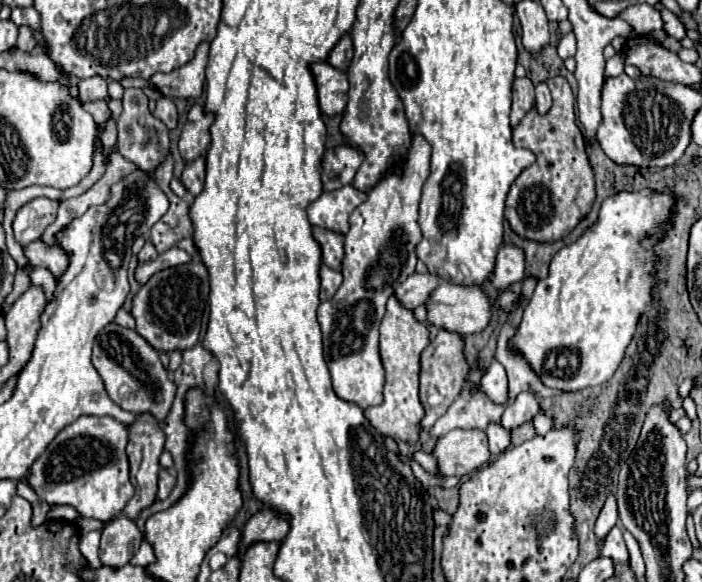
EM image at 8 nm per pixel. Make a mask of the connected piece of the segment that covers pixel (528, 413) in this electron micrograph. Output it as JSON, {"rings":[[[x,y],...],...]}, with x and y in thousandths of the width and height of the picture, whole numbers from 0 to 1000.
{"rings":[[[741,674],[729,694],[721,698],[715,711],[715,732],[721,739],[732,739],[749,725],[755,725],[769,704],[766,687],[755,674]]]}

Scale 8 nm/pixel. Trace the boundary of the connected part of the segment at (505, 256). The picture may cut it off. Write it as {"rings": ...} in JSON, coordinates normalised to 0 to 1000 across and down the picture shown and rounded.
{"rings":[[[718,419],[707,443],[704,481],[701,481],[704,495],[721,498],[726,488],[741,485],[746,478],[746,457],[749,457],[746,430],[732,419]]]}

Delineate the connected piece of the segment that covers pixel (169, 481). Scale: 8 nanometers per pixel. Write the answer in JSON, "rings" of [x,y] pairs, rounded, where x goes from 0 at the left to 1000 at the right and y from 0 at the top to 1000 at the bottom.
{"rings":[[[231,804],[228,808],[228,828],[225,828],[225,856],[228,859],[236,859],[239,849],[245,845],[248,832],[251,832],[251,821],[236,804]]]}

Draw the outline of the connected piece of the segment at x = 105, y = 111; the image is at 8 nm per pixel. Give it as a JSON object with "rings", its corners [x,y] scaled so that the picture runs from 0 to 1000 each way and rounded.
{"rings":[[[131,172],[131,175],[114,175],[137,206],[140,213],[140,227],[142,227],[142,216],[157,203],[157,186],[154,186],[154,172]]]}

